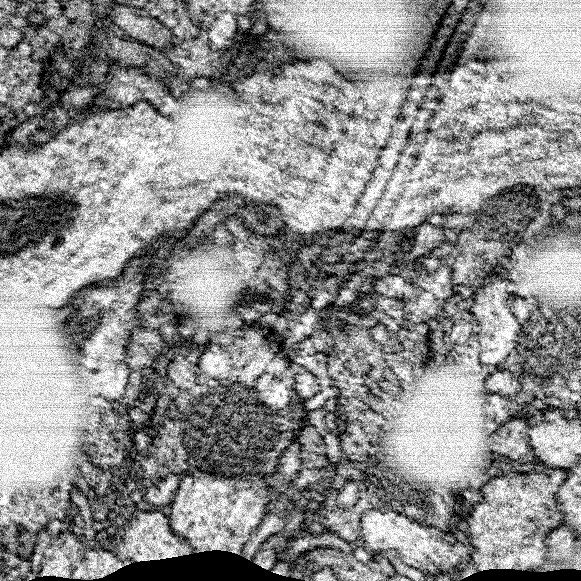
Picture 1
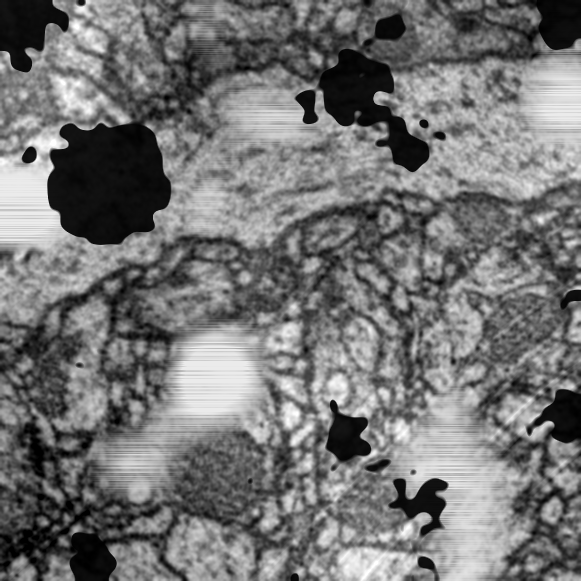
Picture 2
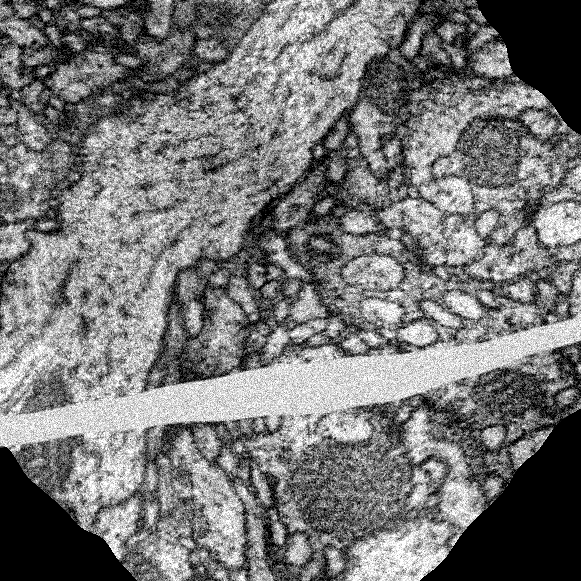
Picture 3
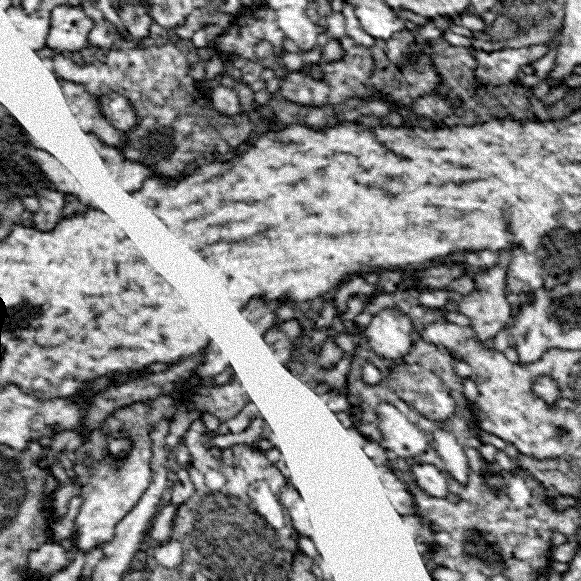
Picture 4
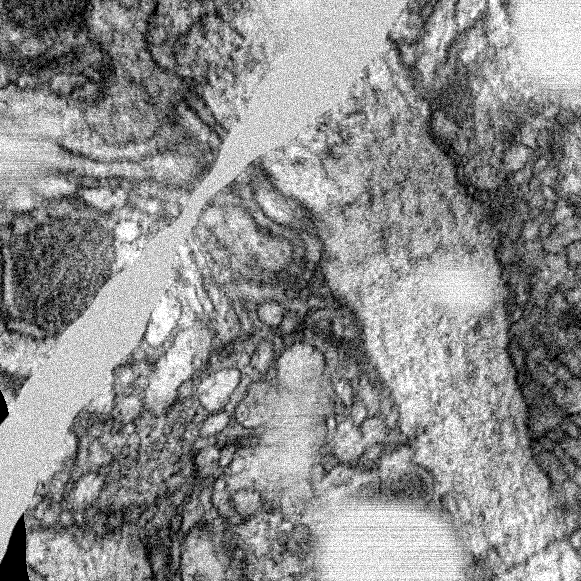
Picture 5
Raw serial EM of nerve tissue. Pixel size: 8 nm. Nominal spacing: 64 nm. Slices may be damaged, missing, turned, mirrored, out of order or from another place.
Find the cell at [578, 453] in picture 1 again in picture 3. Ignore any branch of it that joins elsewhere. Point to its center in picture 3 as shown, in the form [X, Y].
[570, 220]

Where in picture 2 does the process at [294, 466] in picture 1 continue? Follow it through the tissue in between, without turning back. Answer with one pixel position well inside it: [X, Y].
[272, 515]

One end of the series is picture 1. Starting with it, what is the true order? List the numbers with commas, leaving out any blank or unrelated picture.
1, 2, 3, 4, 5

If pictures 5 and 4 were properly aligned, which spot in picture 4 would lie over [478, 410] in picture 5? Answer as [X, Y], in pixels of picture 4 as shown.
[497, 164]

